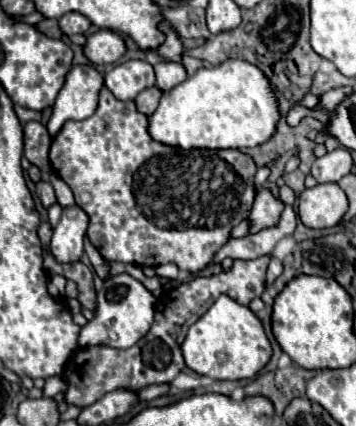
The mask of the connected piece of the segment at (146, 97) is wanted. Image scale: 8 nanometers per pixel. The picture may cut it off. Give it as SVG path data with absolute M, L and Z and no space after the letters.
M149 87L149 89L141 91L141 93L135 97L137 111L143 113L143 115L151 115L151 113L157 109L159 99L161 99L161 91L159 91L157 87Z

